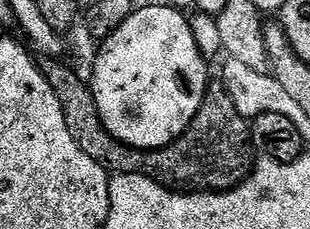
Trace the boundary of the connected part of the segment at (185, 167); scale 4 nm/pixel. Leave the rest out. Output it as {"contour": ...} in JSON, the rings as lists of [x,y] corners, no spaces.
{"contour":[[[52,59],[47,62],[46,72],[60,95],[60,101],[64,104],[64,114],[68,117],[68,125],[76,136],[76,142],[98,164],[103,165],[109,171],[116,173],[141,173],[147,177],[153,177],[159,185],[167,185],[168,188],[177,191],[191,191],[194,193],[222,193],[225,189],[232,189],[235,185],[248,178],[254,168],[254,146],[252,143],[252,130],[249,118],[243,117],[234,107],[234,99],[228,94],[228,86],[223,80],[216,79],[209,84],[208,93],[204,97],[202,107],[198,115],[186,127],[186,131],[177,141],[172,141],[161,149],[135,149],[132,145],[124,145],[102,123],[100,112],[96,106],[96,100],[92,98],[92,91],[87,80],[84,81],[72,69],[64,66],[60,59]]]}

